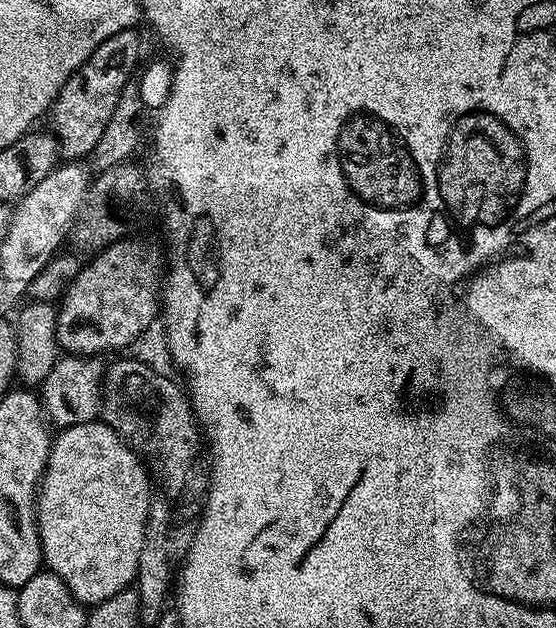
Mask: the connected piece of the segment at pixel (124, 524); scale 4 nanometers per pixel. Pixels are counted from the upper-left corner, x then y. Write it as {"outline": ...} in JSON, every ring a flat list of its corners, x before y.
{"outline":[[104,421,66,427,52,440,37,493,41,558,86,608,115,597,136,580,151,502,150,472,144,466,142,456]]}

